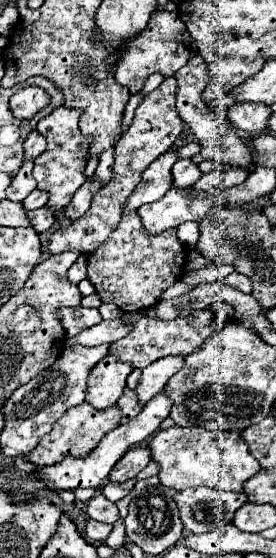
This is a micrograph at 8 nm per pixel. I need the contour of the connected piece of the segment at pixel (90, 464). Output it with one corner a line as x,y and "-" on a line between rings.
162,391
158,393
154,399
150,399
144,409
126,425
118,425
114,431
110,431
96,447
96,451
92,451
92,455
88,459
64,459
64,463
58,463
56,467
44,467
38,473
34,473
34,477
42,477
44,481
52,481
58,489
76,489
76,487
100,487
104,483
104,479
108,479
110,469
118,463
118,459
122,459
122,455
134,445
144,441
146,437
150,437
152,433
158,431
160,423
170,415
172,409
172,401
170,397

